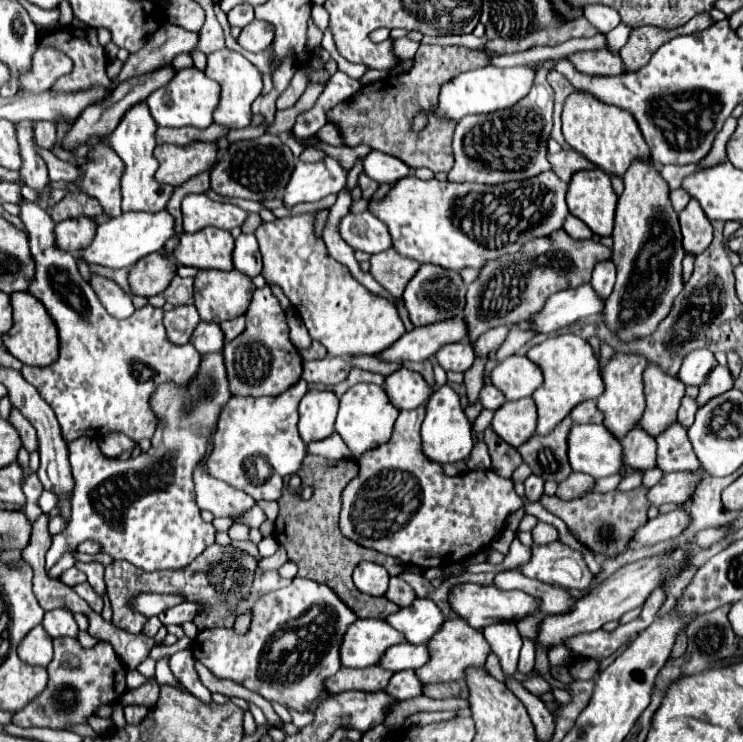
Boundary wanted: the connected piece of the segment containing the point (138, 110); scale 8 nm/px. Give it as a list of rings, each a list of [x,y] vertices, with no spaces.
[[[140,101],[124,113],[122,121],[110,135],[110,147],[114,147],[114,151],[126,163],[126,171],[122,175],[122,211],[160,211],[166,207],[172,195],[174,187],[154,181],[154,173],[158,169],[158,161],[152,157],[156,147],[156,129],[158,125],[154,123],[146,101]]]

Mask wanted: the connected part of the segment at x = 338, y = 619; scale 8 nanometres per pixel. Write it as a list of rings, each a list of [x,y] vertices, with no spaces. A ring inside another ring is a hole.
[[[296,577],[288,587],[266,593],[258,599],[246,635],[238,635],[234,629],[204,629],[192,641],[192,655],[206,665],[214,677],[238,681],[246,689],[260,693],[264,699],[274,699],[282,705],[304,711],[304,707],[316,701],[324,691],[324,679],[340,669],[338,647],[346,627],[354,621],[356,615],[342,605],[330,587]],[[286,631],[304,631],[304,647],[292,651],[278,645],[278,641],[286,637]],[[278,649],[284,653],[274,663],[272,657]]]

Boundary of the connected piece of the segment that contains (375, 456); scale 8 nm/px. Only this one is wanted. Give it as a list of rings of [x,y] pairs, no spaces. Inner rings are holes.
[[[424,405],[412,411],[400,411],[392,439],[360,457],[358,477],[352,479],[342,491],[340,531],[362,547],[398,557],[406,565],[412,563],[416,567],[430,569],[448,567],[452,561],[458,563],[468,555],[488,547],[490,541],[504,529],[506,517],[522,507],[522,499],[514,491],[514,483],[510,479],[498,477],[494,471],[468,471],[458,477],[444,475],[442,465],[430,461],[422,453],[420,425],[424,413]]]

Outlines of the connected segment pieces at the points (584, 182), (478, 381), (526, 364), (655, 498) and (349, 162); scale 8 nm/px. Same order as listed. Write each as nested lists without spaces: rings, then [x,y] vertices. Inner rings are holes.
[[[602,169],[580,171],[568,183],[566,203],[570,213],[584,221],[592,233],[600,237],[612,235],[616,199],[618,195],[612,189],[610,177]]]
[[[478,357],[478,359],[474,361],[474,367],[464,373],[464,385],[466,385],[466,389],[468,389],[468,401],[470,401],[470,403],[474,403],[474,401],[478,399],[478,393],[480,393],[480,389],[484,387],[482,377],[484,377],[486,361],[488,361],[486,357]]]
[[[510,355],[494,367],[492,383],[508,401],[518,401],[522,397],[532,397],[544,383],[544,375],[526,355]]]
[[[680,471],[678,473],[666,473],[658,485],[648,489],[646,499],[654,507],[660,507],[664,503],[680,505],[694,493],[700,479],[702,479],[700,471],[698,471],[698,475],[686,475],[686,473],[680,473]]]
[[[318,142],[312,147],[322,150],[327,155],[338,159],[342,167],[344,167],[344,169],[348,169],[348,171],[353,168],[358,157],[364,158],[372,150],[368,145],[365,144],[361,144],[357,147],[348,147],[346,145],[334,147],[326,143]]]

